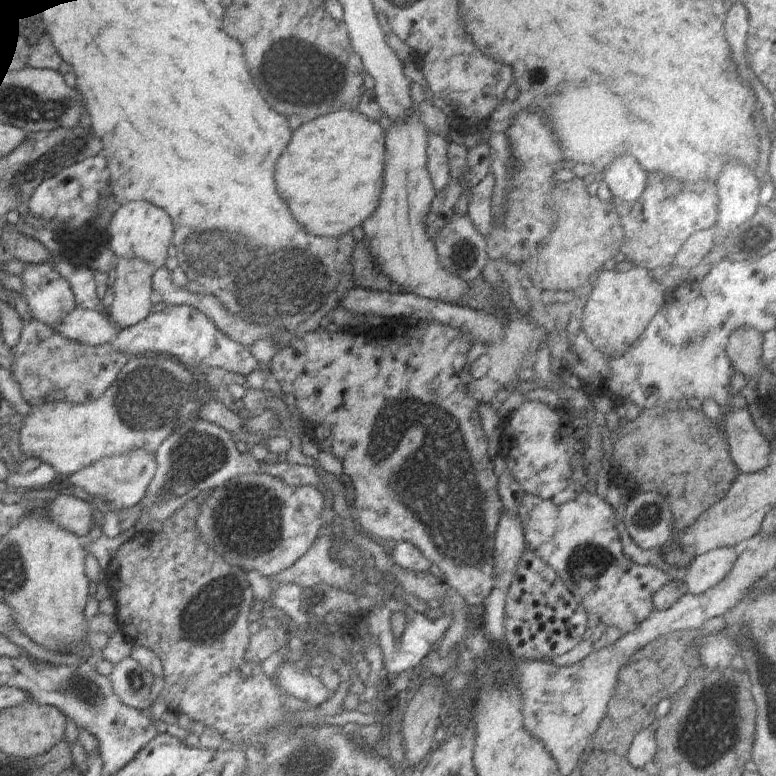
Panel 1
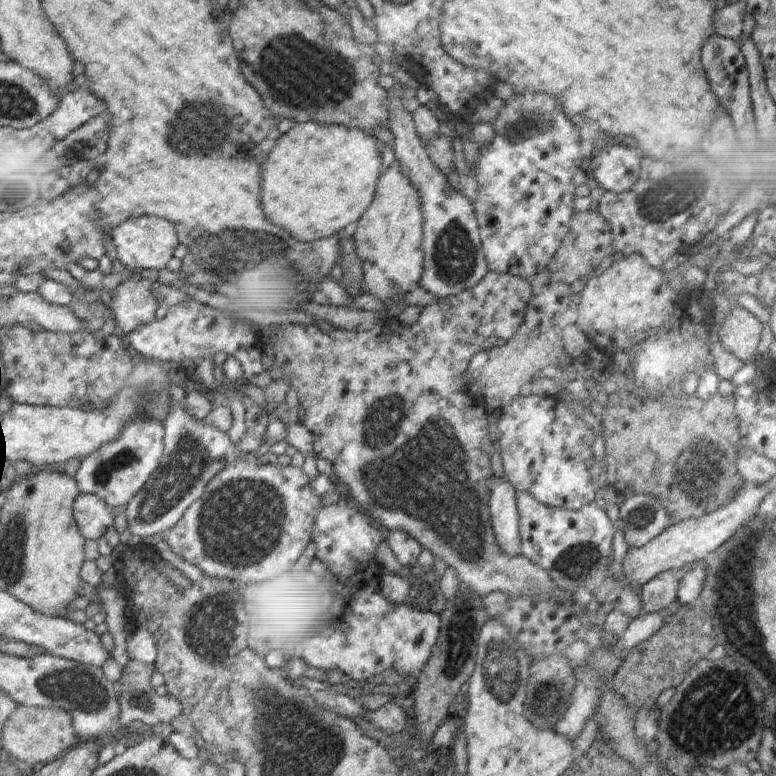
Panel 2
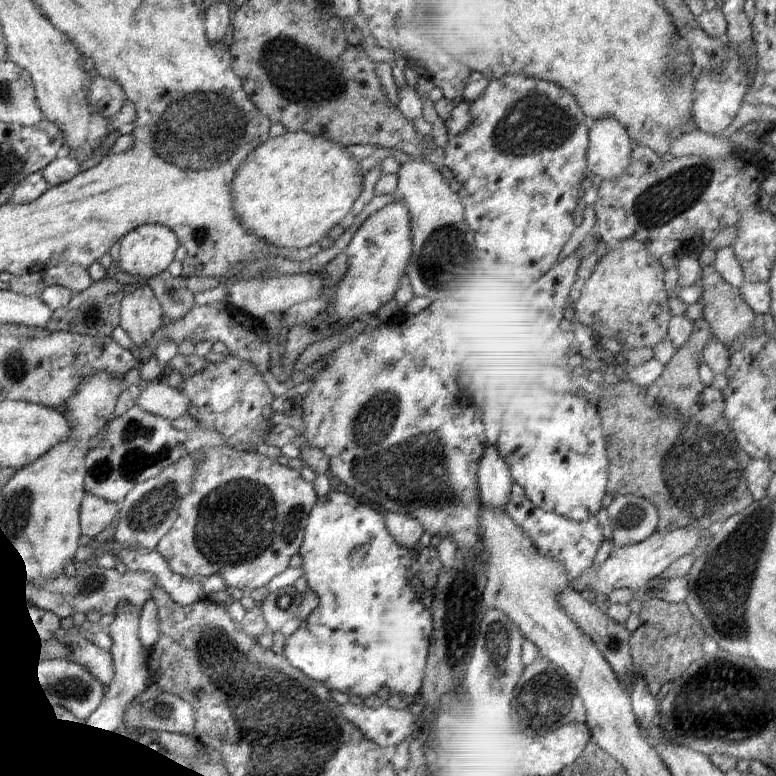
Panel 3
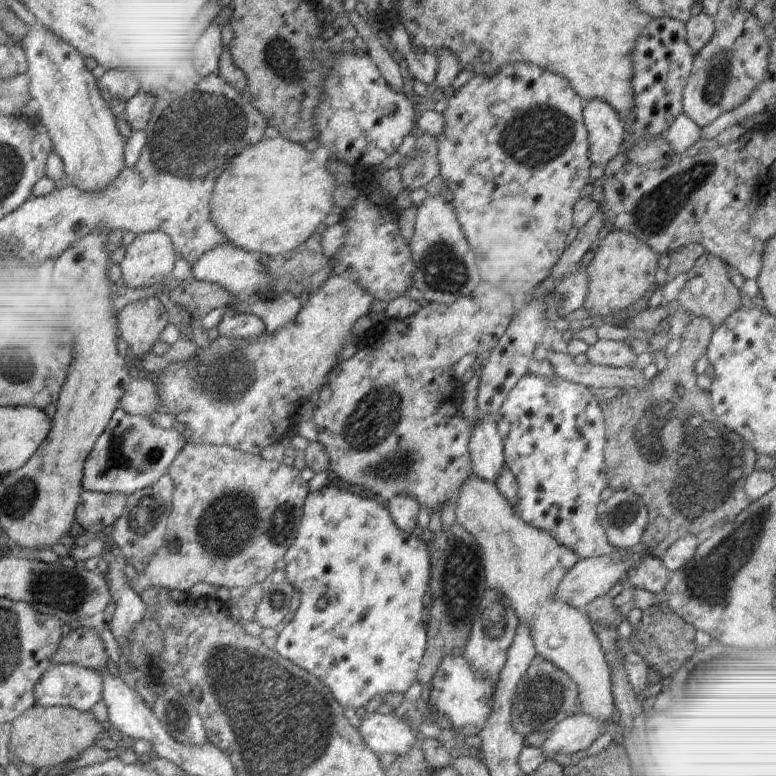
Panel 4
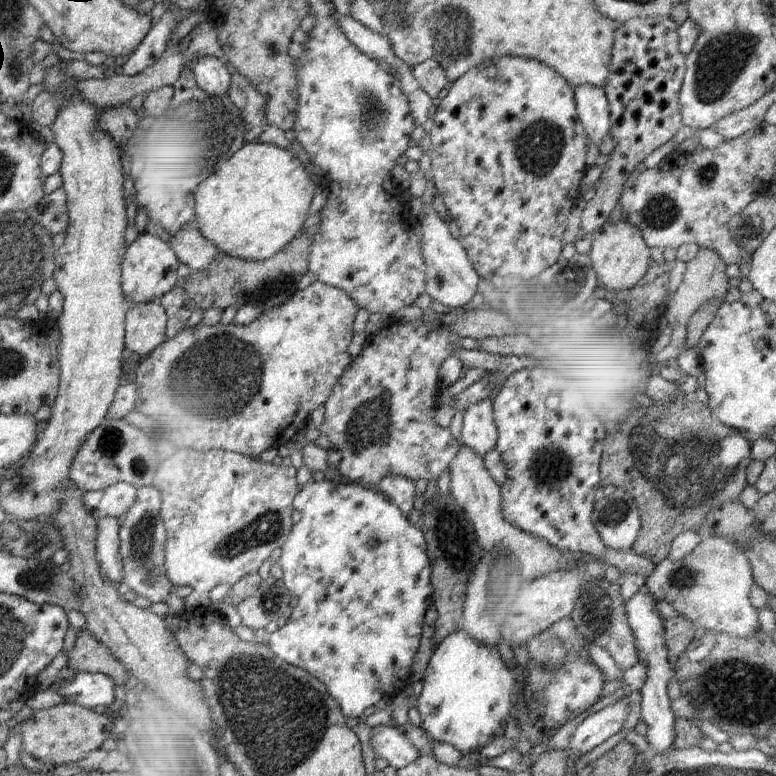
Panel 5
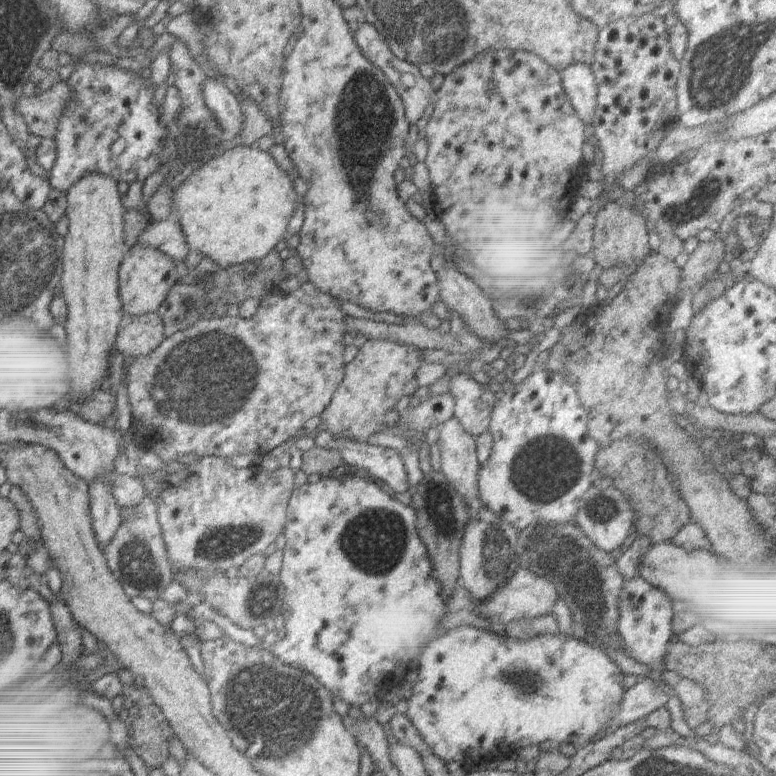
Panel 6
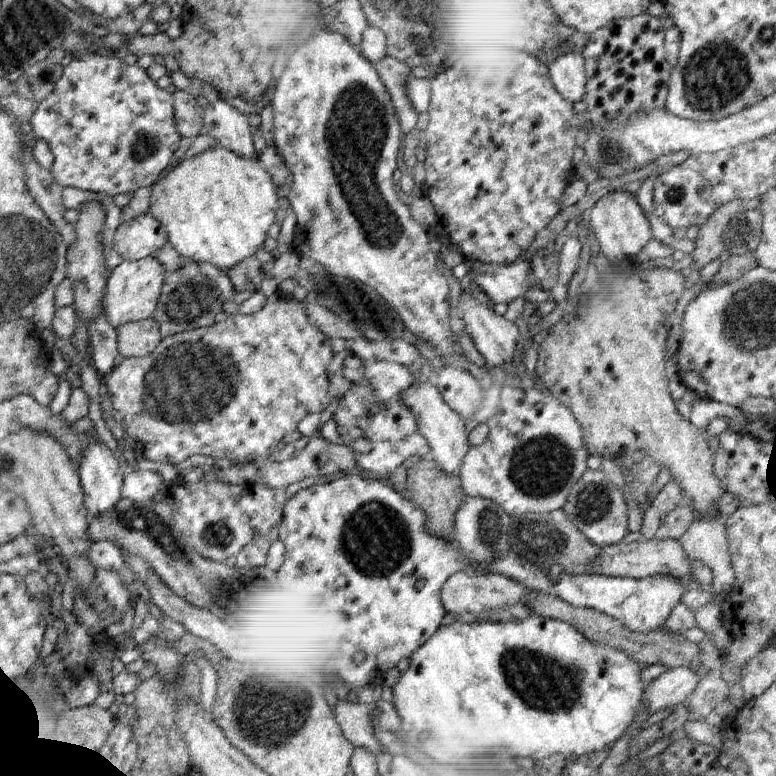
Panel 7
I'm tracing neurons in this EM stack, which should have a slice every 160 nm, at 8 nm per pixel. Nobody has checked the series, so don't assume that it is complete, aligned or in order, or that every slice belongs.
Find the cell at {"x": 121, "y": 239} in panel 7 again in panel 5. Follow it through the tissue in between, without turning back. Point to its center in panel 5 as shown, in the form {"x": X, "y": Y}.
{"x": 191, "y": 248}

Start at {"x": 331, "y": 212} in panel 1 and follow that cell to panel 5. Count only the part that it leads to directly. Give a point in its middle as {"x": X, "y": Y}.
{"x": 254, "y": 204}

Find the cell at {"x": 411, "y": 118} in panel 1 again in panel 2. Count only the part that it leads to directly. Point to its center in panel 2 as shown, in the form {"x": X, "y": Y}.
{"x": 390, "y": 240}

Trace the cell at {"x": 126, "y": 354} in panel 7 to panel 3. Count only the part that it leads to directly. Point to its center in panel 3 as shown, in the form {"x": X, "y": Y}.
{"x": 141, "y": 315}

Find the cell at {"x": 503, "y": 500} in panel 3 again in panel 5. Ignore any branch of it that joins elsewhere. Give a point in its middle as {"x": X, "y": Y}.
{"x": 479, "y": 431}

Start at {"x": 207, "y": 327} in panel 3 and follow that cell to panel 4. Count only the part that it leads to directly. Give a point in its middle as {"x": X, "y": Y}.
{"x": 237, "y": 324}

